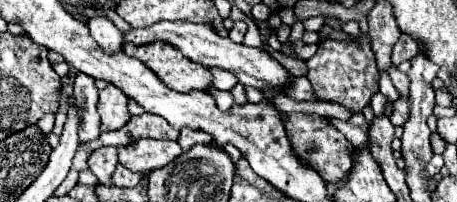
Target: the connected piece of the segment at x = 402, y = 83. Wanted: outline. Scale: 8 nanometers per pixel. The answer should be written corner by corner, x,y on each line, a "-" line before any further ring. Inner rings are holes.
391,66
389,76
391,76
391,80
393,80
393,86
395,86
397,92
399,92
399,98
405,98
405,96
407,96
407,90
409,90
409,78
407,78
407,74
401,74
395,66

